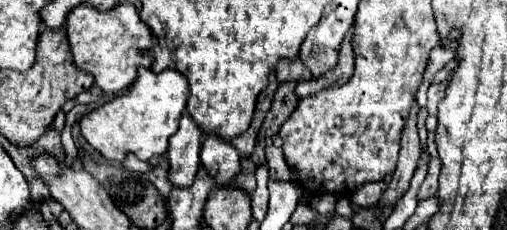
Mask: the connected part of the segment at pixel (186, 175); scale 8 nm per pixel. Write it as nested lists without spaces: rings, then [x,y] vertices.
[[[183,114],[179,130],[169,138],[167,158],[169,158],[169,182],[173,186],[193,184],[199,170],[199,152],[201,152],[201,130],[197,124]]]

